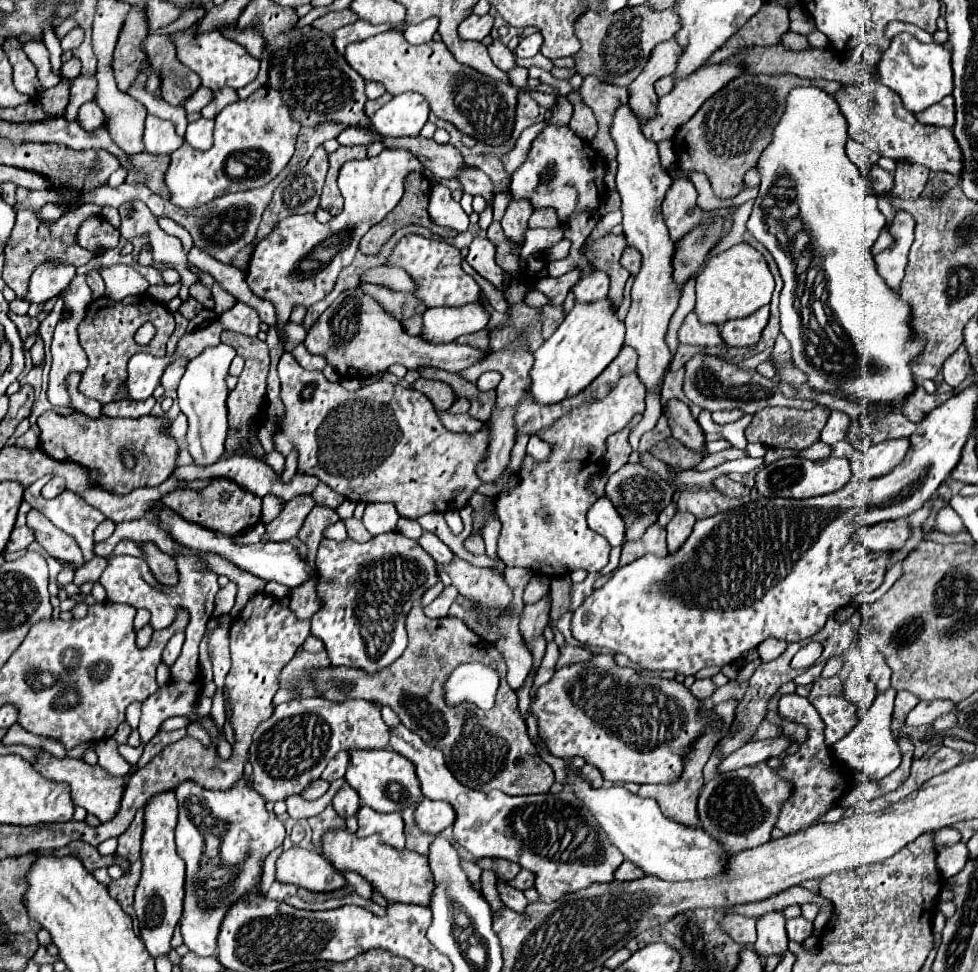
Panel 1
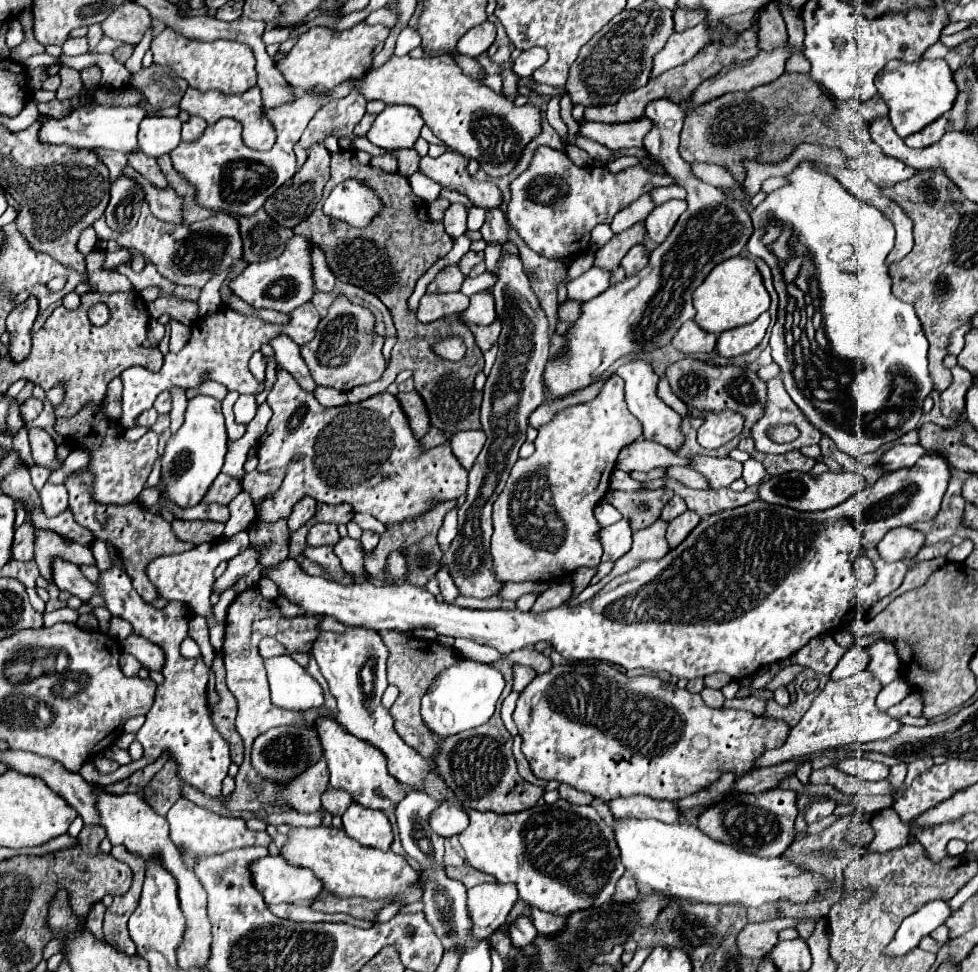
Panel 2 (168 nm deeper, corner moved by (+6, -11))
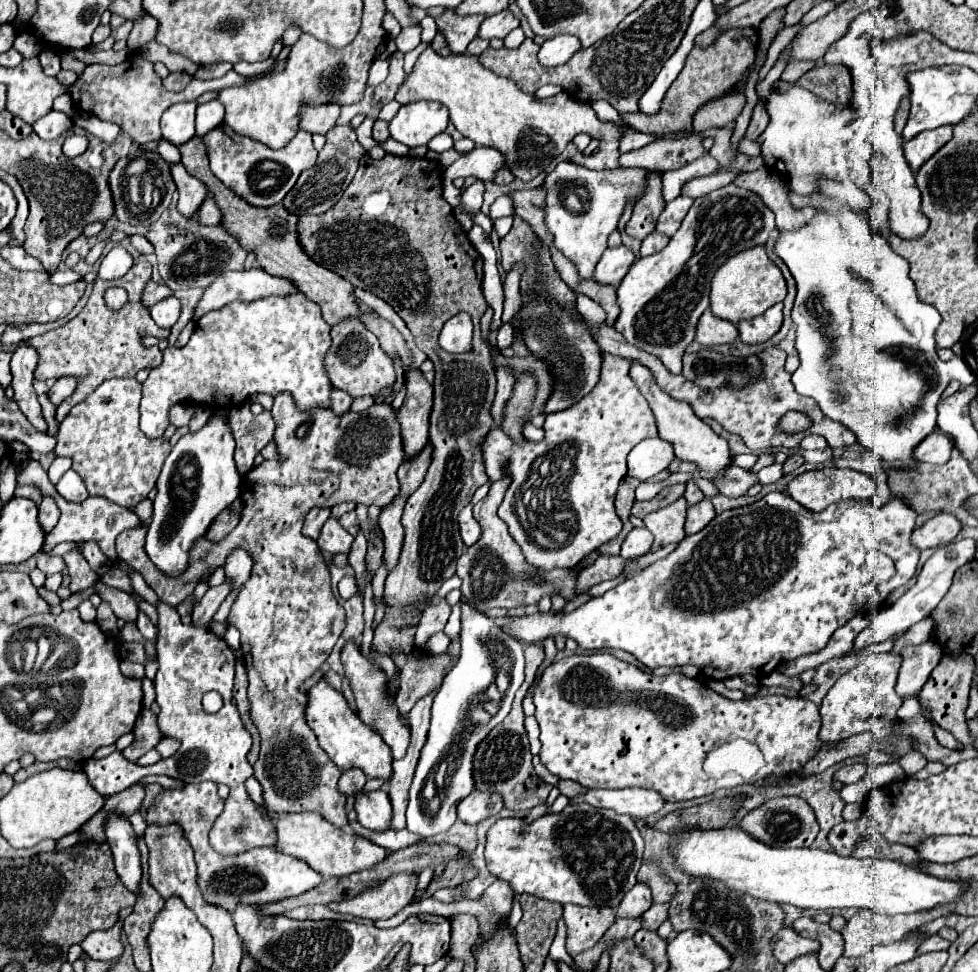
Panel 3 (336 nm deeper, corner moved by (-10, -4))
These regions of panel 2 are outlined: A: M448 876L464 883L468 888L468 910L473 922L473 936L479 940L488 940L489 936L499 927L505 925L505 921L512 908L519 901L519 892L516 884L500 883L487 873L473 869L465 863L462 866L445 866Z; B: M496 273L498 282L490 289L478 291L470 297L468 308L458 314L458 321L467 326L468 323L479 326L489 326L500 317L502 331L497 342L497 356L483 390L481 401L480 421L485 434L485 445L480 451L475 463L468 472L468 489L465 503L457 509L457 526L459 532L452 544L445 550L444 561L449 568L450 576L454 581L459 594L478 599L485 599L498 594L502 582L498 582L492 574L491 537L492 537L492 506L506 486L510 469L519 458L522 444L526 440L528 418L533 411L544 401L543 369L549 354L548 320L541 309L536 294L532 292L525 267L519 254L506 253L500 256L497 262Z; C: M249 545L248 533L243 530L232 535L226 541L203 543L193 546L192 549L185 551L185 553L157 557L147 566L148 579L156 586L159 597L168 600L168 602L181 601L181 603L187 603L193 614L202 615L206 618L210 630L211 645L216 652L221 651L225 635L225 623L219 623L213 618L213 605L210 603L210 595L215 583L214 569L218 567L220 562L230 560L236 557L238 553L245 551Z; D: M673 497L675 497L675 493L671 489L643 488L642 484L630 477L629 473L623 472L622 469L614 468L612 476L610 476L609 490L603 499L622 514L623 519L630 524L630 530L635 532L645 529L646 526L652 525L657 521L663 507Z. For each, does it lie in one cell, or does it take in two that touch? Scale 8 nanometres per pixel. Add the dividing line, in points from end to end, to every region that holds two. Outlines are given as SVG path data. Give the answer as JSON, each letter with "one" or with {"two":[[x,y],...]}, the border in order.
{"A":{"two":[[497,882],[478,883],[468,888]]},"B":{"two":[[491,289],[494,303],[497,316]]},"C":"one","D":{"two":[[642,488],[633,490],[609,489]]}}

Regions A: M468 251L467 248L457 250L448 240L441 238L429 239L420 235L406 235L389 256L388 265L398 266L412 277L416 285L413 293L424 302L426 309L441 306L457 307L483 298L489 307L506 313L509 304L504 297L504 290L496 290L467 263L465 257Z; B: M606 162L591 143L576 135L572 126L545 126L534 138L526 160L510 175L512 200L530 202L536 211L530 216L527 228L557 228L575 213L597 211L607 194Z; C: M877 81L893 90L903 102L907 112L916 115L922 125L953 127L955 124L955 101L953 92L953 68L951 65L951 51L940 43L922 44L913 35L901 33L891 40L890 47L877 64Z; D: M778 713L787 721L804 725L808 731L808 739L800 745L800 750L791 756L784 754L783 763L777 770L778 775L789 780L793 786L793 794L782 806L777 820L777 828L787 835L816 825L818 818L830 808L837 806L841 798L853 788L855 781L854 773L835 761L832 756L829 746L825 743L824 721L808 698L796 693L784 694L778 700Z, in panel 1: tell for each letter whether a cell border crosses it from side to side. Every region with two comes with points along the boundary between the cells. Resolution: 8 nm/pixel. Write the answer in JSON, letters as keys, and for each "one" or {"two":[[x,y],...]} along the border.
{"A":{"two":[[460,251],[462,256],[461,267],[479,286],[483,297]]},"B":{"two":[[536,212],[541,208],[550,208],[554,212],[559,225]]},"C":{"two":[[951,95],[946,95],[916,115]]},"D":"one"}

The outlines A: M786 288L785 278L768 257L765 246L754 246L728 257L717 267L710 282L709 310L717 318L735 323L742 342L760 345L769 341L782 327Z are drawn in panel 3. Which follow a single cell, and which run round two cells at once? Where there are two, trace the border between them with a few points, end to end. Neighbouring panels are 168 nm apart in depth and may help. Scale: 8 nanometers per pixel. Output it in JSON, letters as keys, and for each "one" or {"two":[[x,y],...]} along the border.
{"A":{"two":[[782,302],[774,303],[757,316],[741,319],[735,323]]}}

